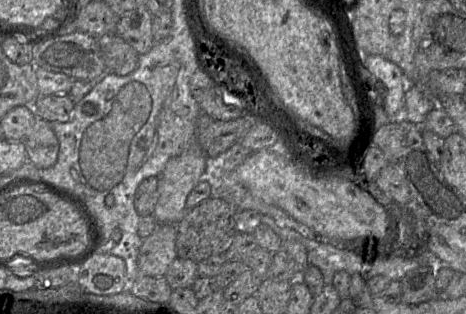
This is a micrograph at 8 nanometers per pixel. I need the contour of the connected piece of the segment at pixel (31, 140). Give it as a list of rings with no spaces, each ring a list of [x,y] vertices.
[[[35,116],[31,131],[26,135],[23,142],[27,160],[37,168],[46,169],[56,163],[59,141],[50,127],[50,122]]]

